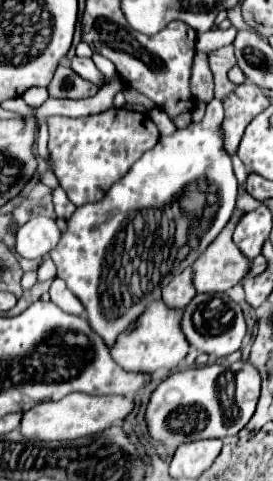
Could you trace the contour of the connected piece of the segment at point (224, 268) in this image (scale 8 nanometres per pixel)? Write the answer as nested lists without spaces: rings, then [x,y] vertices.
[[[235,209],[229,225],[219,233],[217,241],[197,257],[193,263],[193,283],[197,293],[211,293],[211,291],[229,291],[235,287],[245,275],[249,273],[251,261],[237,249],[231,235],[239,219],[243,217],[241,209]]]

